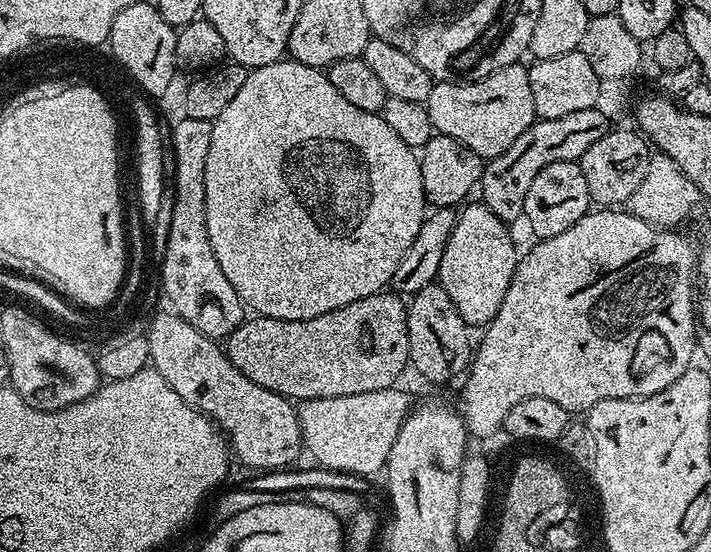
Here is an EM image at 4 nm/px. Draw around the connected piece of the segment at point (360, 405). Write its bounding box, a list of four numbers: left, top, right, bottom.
[296,386,410,476]

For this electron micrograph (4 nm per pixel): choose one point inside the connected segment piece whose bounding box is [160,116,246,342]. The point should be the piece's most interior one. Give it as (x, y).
(199, 292)

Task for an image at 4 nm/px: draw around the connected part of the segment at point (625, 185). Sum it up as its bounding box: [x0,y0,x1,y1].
[578,127,654,205]

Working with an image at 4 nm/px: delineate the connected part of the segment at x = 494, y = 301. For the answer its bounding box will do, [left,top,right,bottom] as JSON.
[438,202,518,326]

